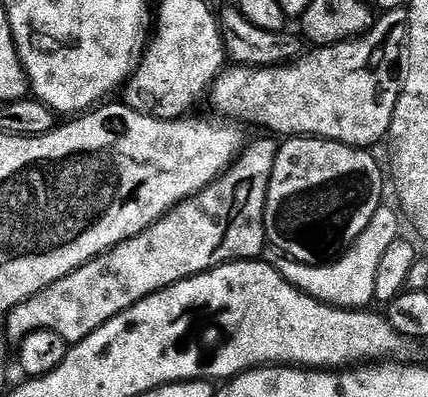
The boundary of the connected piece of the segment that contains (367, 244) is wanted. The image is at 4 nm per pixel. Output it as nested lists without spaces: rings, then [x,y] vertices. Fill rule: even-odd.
[[[384,204],[377,208],[377,212],[373,212],[373,220],[369,220],[365,232],[361,232],[361,236],[351,245],[351,249],[335,261],[321,266],[303,266],[287,255],[275,252],[269,258],[271,267],[286,282],[296,286],[299,291],[308,294],[310,298],[316,298],[318,302],[326,302],[329,306],[340,308],[370,307],[375,302],[373,280],[377,276],[377,264],[381,264],[381,256],[385,256],[389,244],[393,244],[401,237],[400,215],[394,209],[391,211],[389,206]]]

